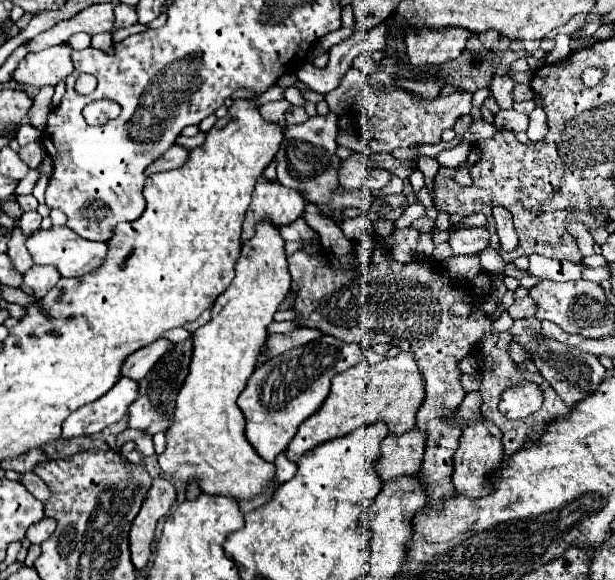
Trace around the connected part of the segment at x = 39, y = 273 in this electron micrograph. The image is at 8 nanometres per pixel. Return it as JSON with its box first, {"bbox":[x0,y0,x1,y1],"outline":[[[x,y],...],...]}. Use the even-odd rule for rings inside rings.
{"bbox":[18,265,60,299],"outline":[[[34,265],[34,267],[30,267],[24,273],[22,287],[18,287],[18,289],[24,291],[24,287],[28,287],[32,291],[30,297],[40,299],[40,297],[44,297],[58,283],[58,279],[60,277],[58,277],[58,271],[56,269],[50,269],[46,265]]]}

